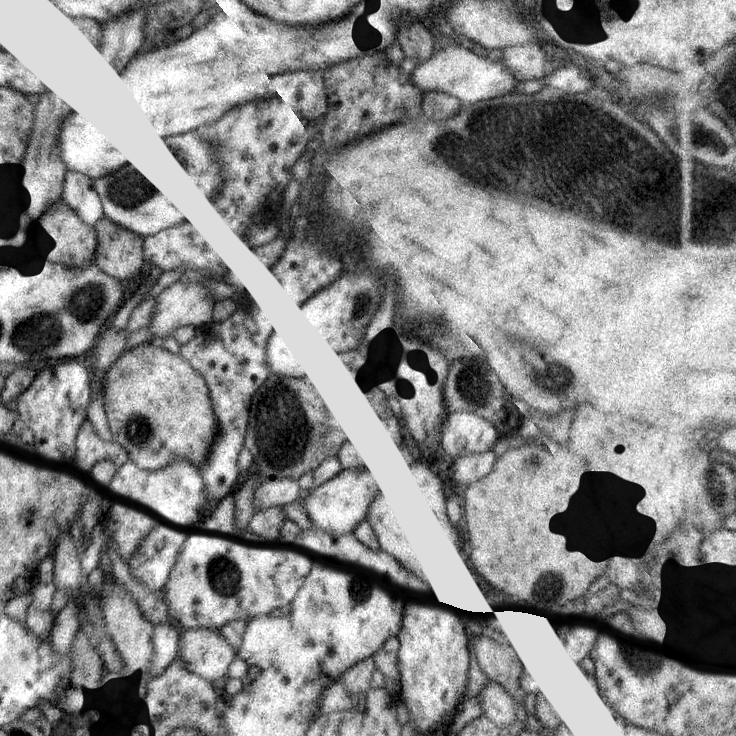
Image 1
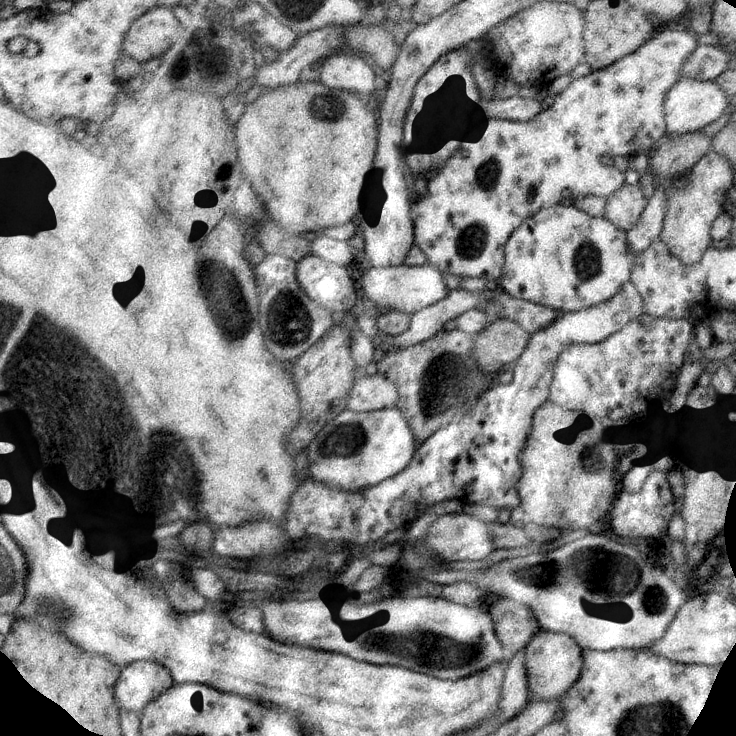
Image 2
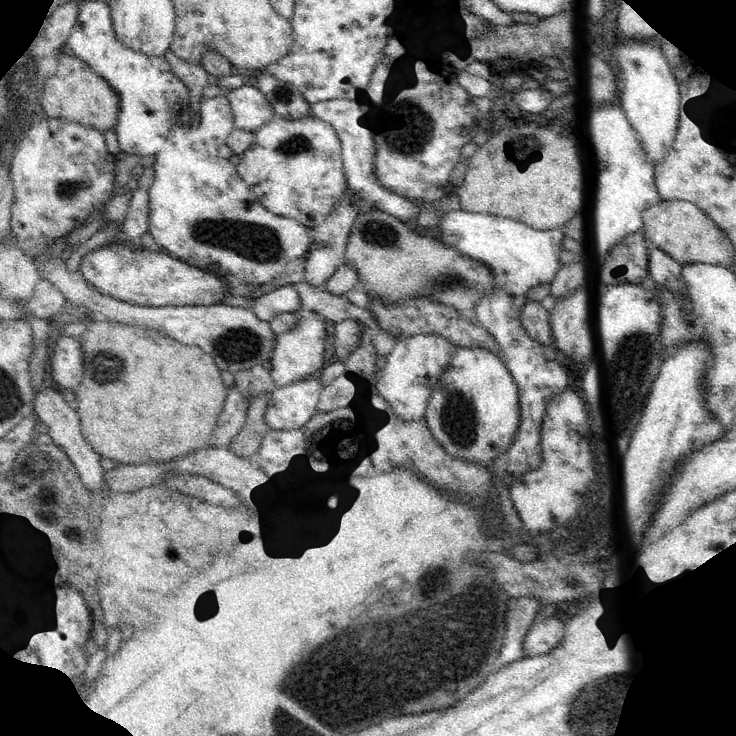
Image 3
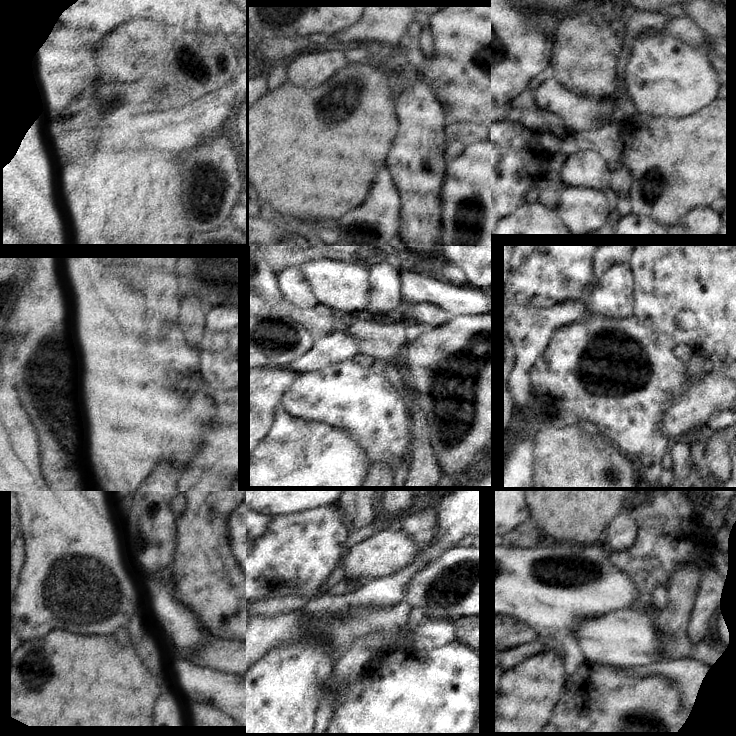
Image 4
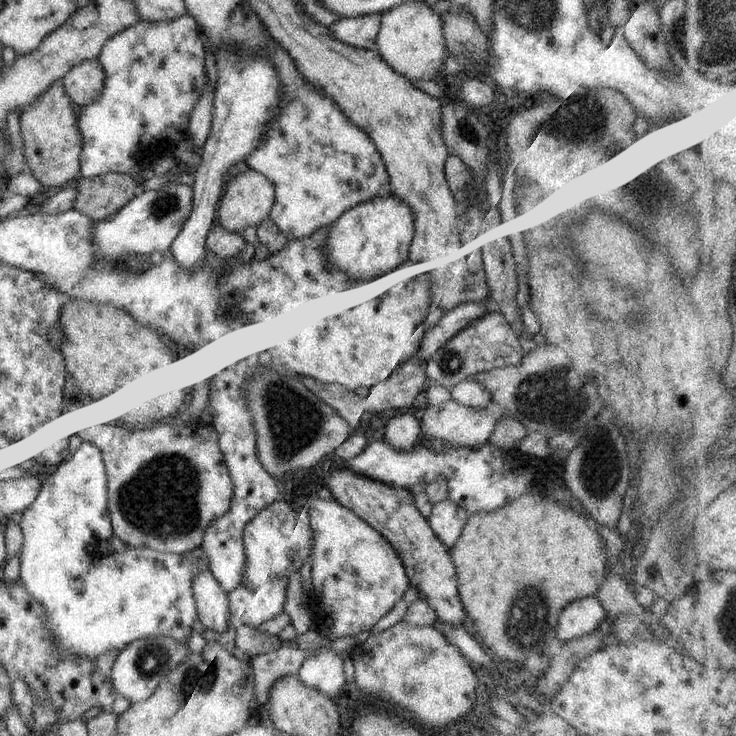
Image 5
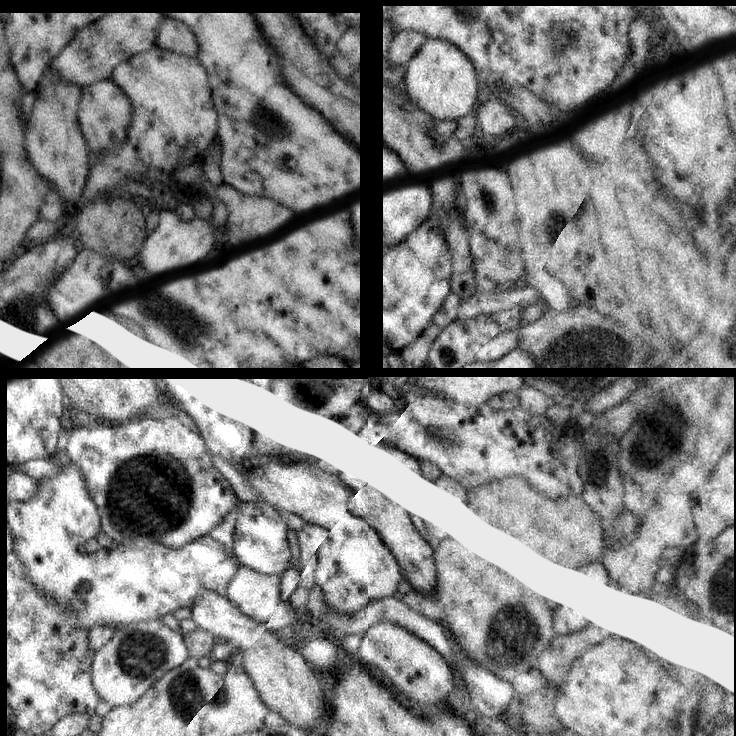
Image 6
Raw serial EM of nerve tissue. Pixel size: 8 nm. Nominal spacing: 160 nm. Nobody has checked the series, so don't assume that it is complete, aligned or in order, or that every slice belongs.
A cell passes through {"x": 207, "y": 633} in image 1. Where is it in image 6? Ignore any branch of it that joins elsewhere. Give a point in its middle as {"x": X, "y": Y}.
{"x": 256, "y": 595}

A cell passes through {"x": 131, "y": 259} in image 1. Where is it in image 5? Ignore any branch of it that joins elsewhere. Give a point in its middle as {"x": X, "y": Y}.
{"x": 100, "y": 196}

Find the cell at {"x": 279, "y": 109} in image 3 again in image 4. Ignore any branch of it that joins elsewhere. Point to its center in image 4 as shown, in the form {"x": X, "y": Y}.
{"x": 618, "y": 251}

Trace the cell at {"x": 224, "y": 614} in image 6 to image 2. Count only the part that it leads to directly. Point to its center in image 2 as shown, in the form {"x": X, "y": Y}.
{"x": 475, "y": 458}

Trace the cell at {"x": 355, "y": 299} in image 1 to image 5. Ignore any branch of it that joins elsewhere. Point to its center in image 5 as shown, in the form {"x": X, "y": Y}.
{"x": 367, "y": 242}

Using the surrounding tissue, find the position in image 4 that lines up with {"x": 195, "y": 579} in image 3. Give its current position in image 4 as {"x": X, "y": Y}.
{"x": 117, "y": 218}

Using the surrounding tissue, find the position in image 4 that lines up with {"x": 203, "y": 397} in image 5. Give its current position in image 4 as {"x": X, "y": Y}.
{"x": 524, "y": 436}

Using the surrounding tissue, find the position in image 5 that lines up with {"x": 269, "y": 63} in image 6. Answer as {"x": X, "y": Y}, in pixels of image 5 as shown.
{"x": 262, "y": 19}

